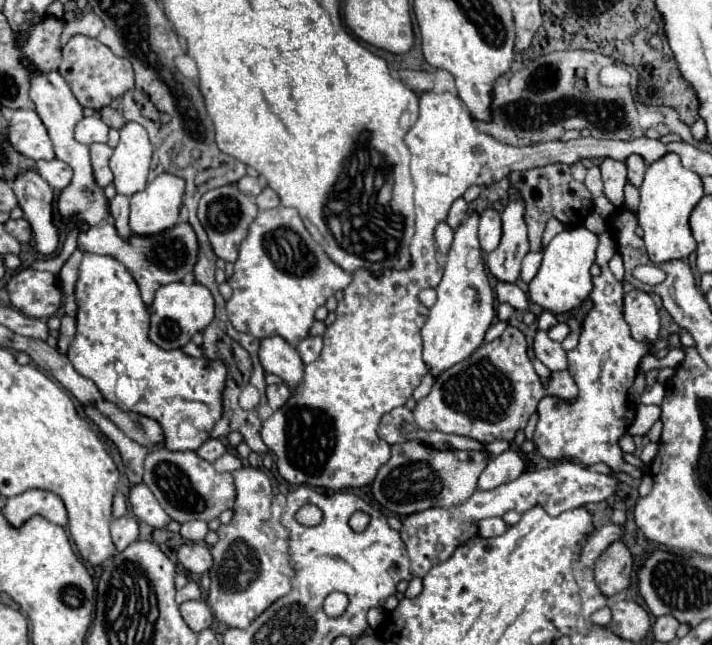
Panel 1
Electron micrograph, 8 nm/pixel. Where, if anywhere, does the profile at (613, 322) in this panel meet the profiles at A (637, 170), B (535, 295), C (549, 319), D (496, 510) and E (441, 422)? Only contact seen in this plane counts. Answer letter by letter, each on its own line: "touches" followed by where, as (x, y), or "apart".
A: apart
B: touches (596, 248)
C: apart
D: touches (568, 459)
E: touches (559, 397)

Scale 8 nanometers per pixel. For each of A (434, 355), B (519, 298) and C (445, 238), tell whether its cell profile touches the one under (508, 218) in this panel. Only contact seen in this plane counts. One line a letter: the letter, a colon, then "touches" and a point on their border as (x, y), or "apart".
A: touches (485, 266)
B: touches (507, 282)
C: apart

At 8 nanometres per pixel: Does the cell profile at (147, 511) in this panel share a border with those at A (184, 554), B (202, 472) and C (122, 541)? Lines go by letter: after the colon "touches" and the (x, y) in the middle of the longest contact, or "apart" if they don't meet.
A: apart
B: touches (157, 500)
C: touches (136, 518)

